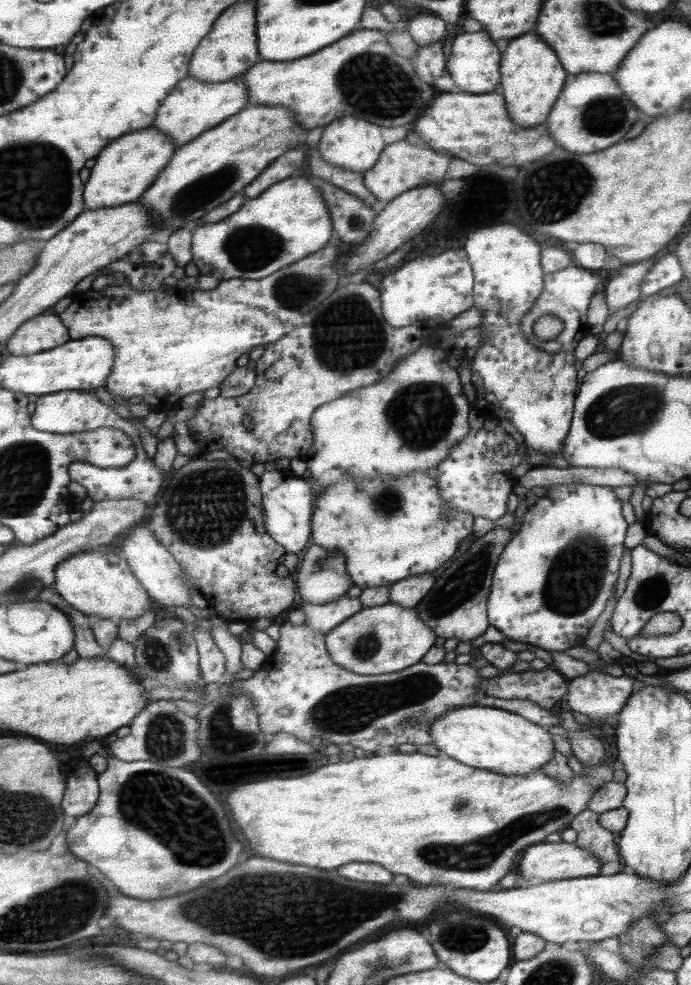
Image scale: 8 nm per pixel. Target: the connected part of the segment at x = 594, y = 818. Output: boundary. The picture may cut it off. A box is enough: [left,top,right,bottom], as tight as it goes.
[570,810,620,867]

